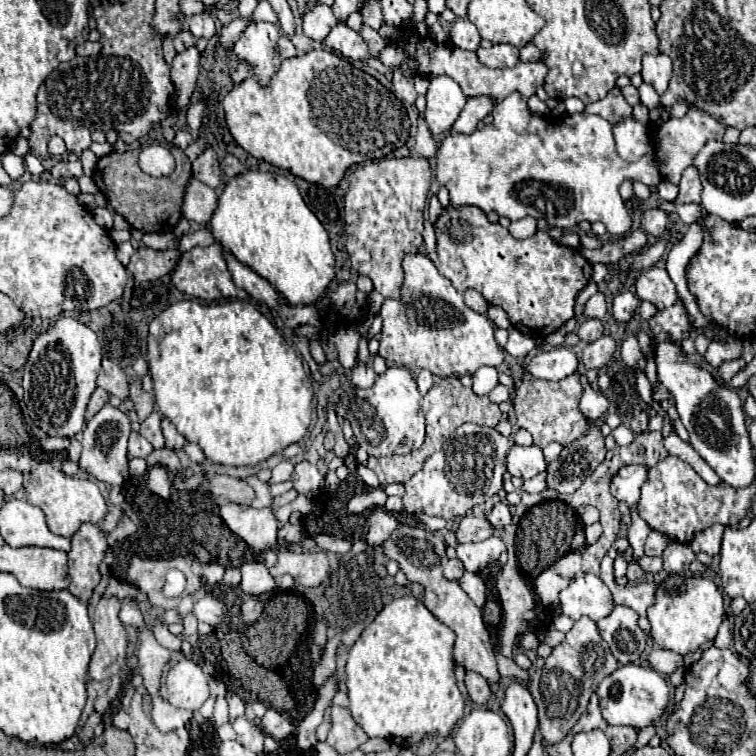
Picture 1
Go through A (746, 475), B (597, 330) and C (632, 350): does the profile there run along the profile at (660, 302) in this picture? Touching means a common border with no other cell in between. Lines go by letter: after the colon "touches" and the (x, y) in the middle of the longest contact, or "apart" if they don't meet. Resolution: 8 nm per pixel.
A: touches (669, 306)
B: apart
C: apart

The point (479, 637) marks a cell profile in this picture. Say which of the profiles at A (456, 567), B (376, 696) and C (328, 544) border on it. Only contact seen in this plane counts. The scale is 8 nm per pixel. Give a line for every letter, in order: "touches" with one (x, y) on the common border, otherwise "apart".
A: touches (445, 576)
B: touches (445, 625)
C: apart

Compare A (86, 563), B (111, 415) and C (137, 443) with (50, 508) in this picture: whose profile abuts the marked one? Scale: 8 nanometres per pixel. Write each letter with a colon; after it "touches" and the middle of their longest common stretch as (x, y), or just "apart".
A: touches (81, 524)
B: touches (91, 477)
C: apart

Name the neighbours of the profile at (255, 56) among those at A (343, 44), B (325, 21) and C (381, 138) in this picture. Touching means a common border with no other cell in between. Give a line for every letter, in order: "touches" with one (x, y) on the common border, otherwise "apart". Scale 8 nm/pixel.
A: apart
B: apart
C: touches (271, 76)

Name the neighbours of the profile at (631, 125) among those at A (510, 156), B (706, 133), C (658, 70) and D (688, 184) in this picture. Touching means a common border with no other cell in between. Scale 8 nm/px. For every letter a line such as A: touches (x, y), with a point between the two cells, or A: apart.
A: touches (619, 154)
B: touches (651, 138)
C: apart
D: apart

